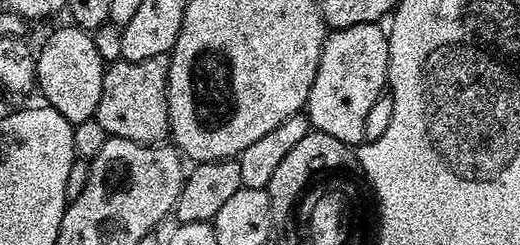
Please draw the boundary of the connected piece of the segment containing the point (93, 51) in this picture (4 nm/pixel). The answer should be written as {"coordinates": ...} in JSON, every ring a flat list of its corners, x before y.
{"coordinates":[[75,26,60,28,41,48,38,48,36,57,36,83,38,92,45,96,47,107,58,110,62,118,66,118,75,126,93,119,98,110,98,98,102,98,102,82,106,67,102,54,94,46,91,35,85,29]]}

